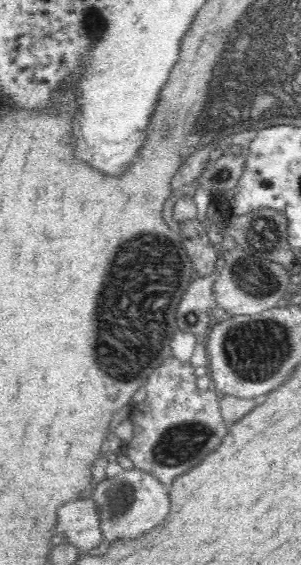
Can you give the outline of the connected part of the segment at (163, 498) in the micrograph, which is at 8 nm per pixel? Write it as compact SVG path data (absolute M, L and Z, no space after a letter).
M137 469L126 470L112 478L107 477L90 488L86 495L96 503L103 538L111 544L116 540L136 540L158 526L170 512L168 487L149 473Z

